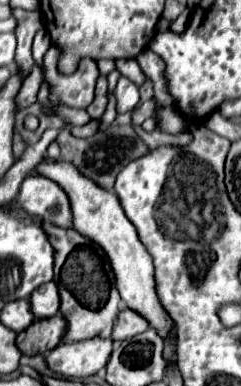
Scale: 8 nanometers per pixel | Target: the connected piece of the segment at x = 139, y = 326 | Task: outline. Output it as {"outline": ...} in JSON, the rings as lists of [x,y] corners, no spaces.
{"outline":[[[123,306],[119,312],[119,318],[117,318],[117,324],[113,328],[113,340],[121,342],[127,338],[133,338],[133,336],[145,332],[147,328],[149,328],[149,322],[141,314]]]}

